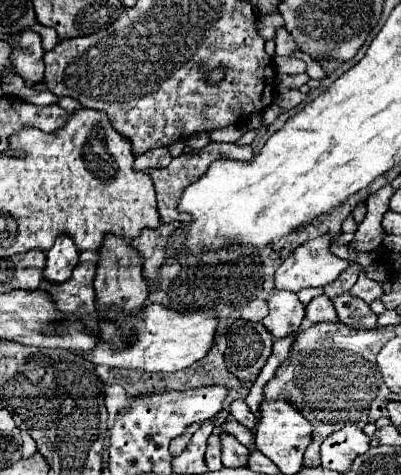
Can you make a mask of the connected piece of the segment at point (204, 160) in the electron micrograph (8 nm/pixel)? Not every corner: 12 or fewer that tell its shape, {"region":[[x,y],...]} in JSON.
{"region":[[208,143],[166,169],[150,169],[162,223],[180,221],[178,197],[218,157],[252,161],[252,149]]}

